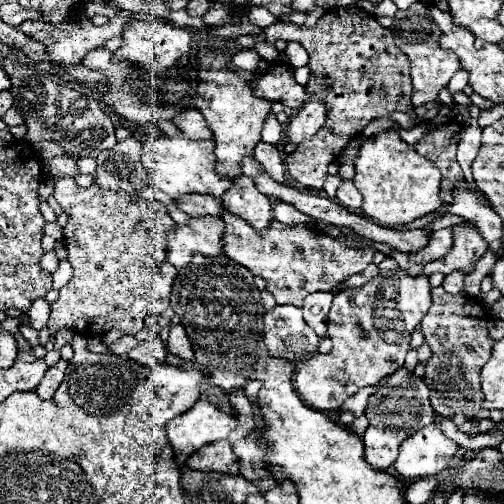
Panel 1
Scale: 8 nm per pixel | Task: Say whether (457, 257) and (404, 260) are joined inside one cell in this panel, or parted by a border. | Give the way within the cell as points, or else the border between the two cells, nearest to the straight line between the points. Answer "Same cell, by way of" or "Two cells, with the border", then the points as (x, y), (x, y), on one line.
Two cells, with the border (424, 265), (440, 260), (440, 258), (444, 258), (450, 252), (453, 246), (453, 232), (451, 228)

